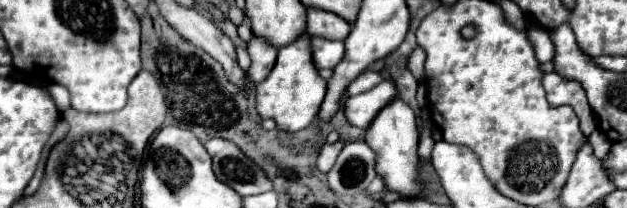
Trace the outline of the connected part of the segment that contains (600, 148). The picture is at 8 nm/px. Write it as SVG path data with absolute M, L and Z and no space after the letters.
M595 131L591 137L589 137L593 149L595 149L595 156L601 160L605 159L611 149L611 141L609 137L603 133L603 131Z

